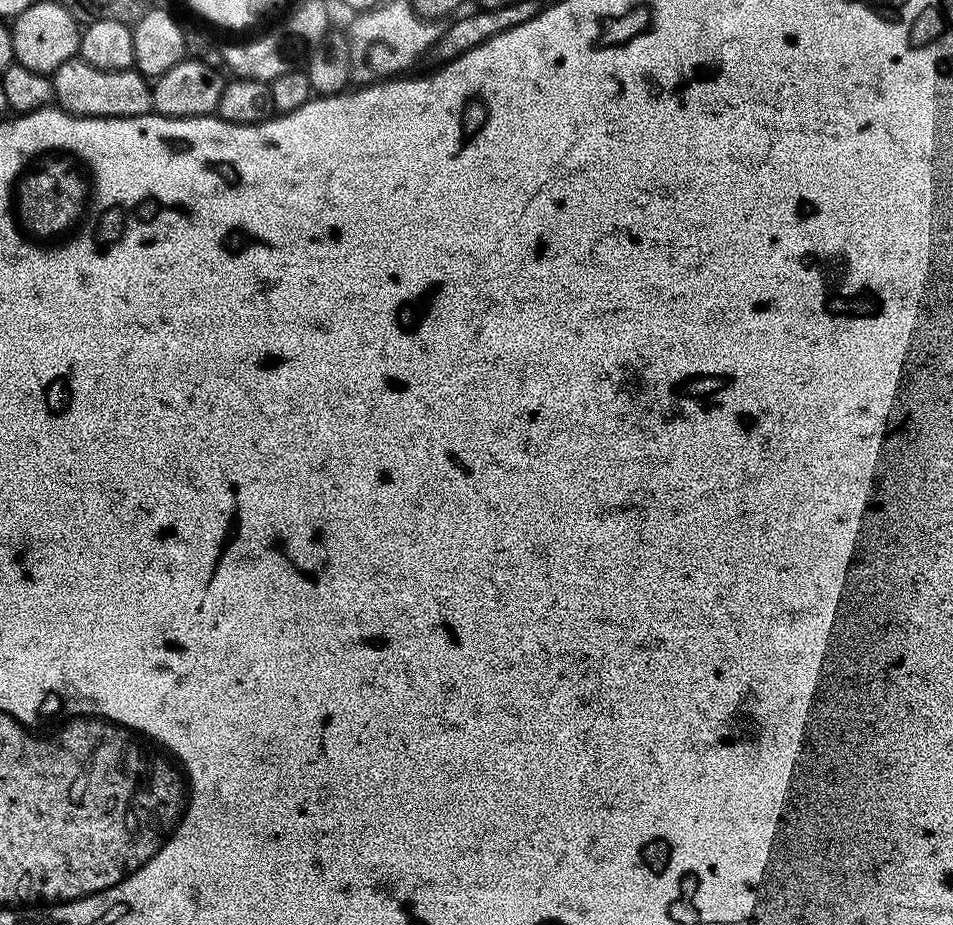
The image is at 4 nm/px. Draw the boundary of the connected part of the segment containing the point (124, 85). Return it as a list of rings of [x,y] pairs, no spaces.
[[[73,58],[62,62],[51,73],[52,95],[55,103],[75,116],[101,116],[102,118],[130,118],[147,116],[152,112],[152,84],[149,77],[135,67],[126,70],[102,70],[90,62]]]

